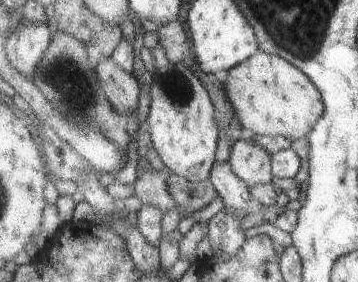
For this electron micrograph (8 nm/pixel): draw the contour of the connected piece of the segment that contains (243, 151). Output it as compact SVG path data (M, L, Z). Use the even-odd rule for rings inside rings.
M246 137L235 143L230 161L236 175L240 175L250 187L274 181L272 153Z

